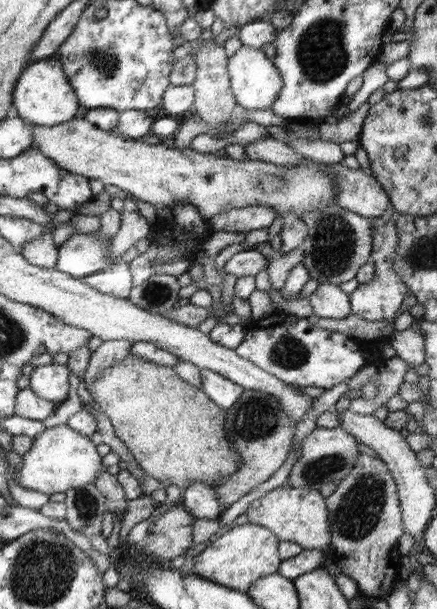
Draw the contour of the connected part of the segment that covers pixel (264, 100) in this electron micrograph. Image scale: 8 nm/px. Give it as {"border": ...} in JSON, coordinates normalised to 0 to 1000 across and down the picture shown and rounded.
{"border":[[[554,76],[531,94],[522,95],[522,122],[531,126],[531,146],[563,182],[616,181],[634,169],[643,156],[650,133],[634,117],[625,99],[597,82],[579,77]]]}

